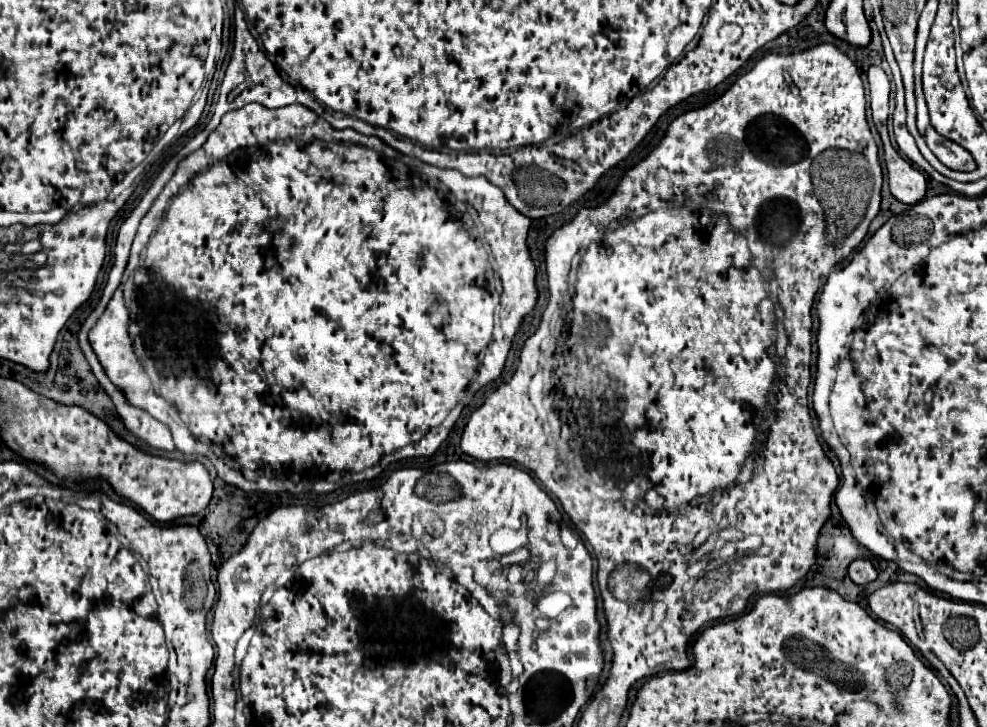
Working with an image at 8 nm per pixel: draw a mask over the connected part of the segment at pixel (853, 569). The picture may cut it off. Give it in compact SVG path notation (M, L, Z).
M854 560L848 566L848 576L852 578L854 584L866 586L866 584L876 580L876 570L874 570L874 566L868 560Z

